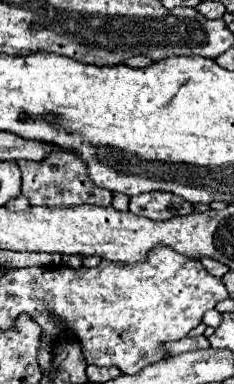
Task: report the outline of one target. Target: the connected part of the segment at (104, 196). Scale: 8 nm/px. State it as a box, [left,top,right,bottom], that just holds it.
[17,150,111,206]

